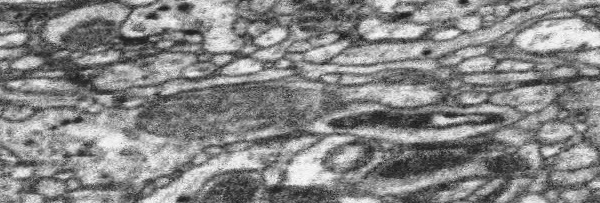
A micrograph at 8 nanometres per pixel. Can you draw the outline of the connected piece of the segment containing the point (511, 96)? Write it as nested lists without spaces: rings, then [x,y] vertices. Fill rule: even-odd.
[[[537,81],[531,84],[521,84],[507,91],[491,93],[489,103],[510,105],[519,111],[532,114],[556,103],[558,92],[549,81]]]

